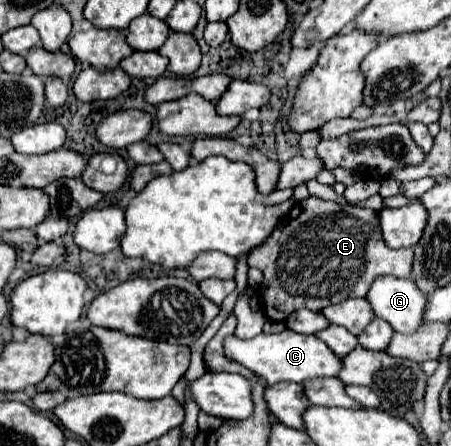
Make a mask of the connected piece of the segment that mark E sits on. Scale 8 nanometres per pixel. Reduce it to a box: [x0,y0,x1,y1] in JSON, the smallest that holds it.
[248,196,412,322]

